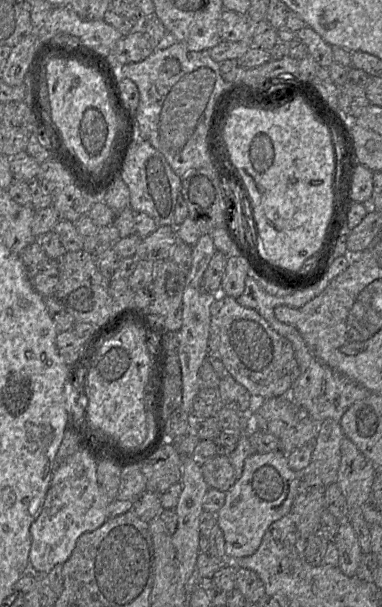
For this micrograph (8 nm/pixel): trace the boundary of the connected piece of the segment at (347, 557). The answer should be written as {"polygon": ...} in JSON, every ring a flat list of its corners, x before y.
{"polygon":[[339,521,337,534,332,541,339,552,339,569,348,577,356,576,362,551,351,523]]}

